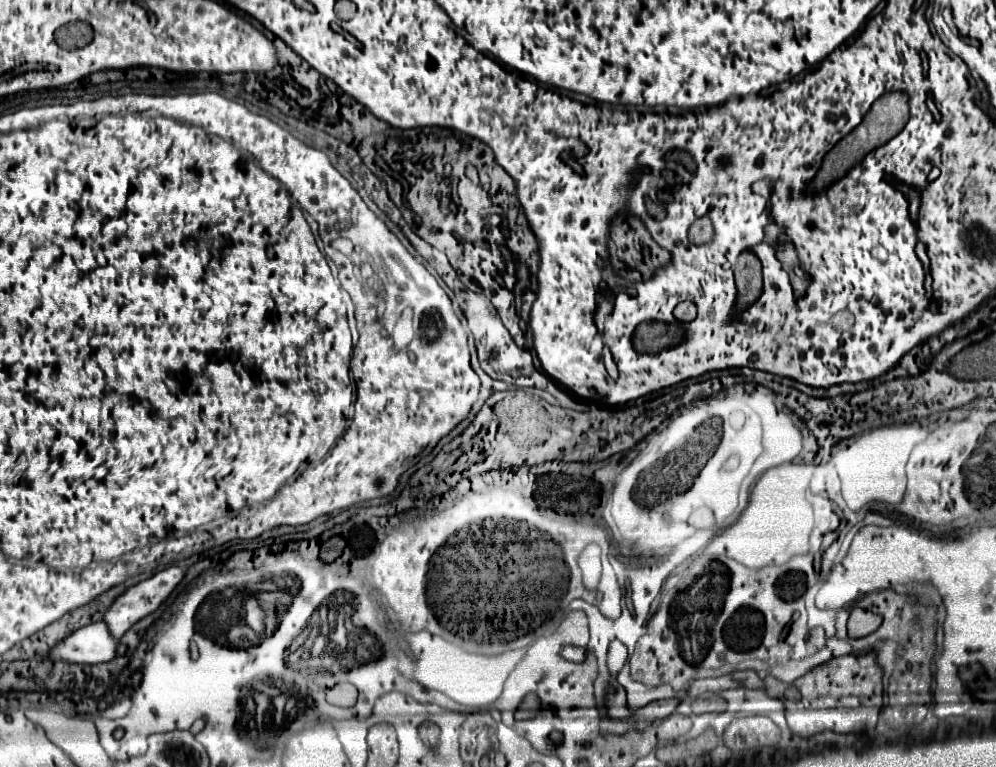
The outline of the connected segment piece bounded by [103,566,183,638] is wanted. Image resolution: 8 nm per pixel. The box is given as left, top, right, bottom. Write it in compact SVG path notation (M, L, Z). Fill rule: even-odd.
M173 566L163 572L157 572L149 580L127 588L121 596L113 600L113 604L103 614L103 622L109 626L109 632L115 638L121 638L137 620L155 612L159 604L175 590L181 578L183 570Z

